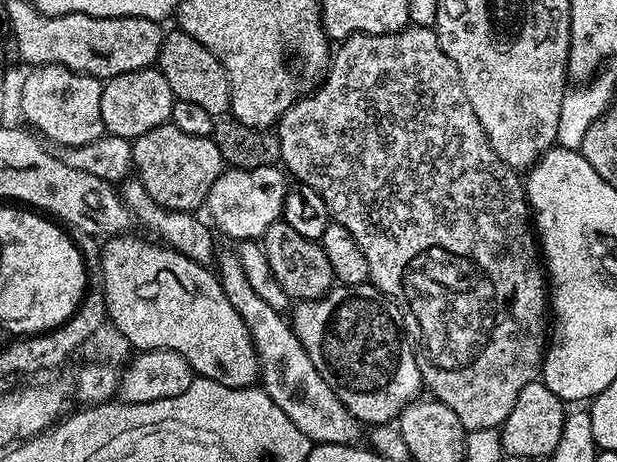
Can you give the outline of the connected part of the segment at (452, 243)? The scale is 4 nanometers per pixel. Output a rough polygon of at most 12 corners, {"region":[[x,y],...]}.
{"region":[[432,27],[342,39],[282,165],[467,432],[540,377],[520,171]]}

